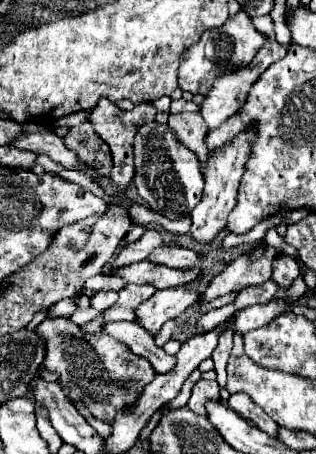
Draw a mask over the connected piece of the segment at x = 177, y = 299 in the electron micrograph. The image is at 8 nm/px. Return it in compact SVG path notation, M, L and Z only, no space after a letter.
M188 282L188 286L170 286L168 290L158 290L152 298L136 308L136 316L142 328L150 334L158 334L162 324L170 318L178 318L186 308L194 306L200 292L198 282Z

